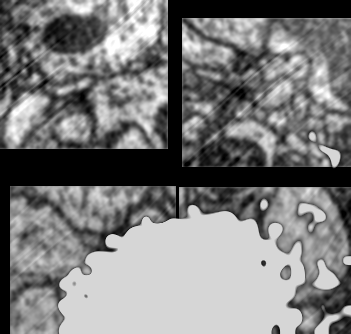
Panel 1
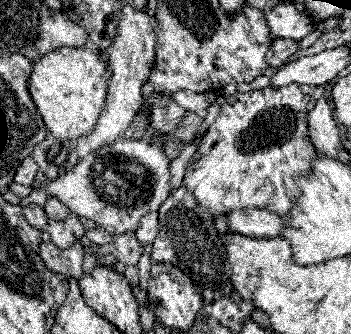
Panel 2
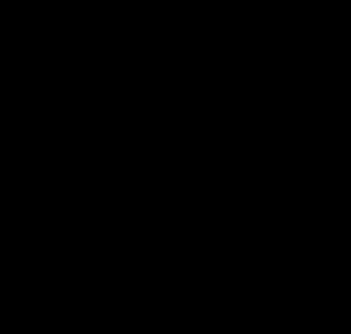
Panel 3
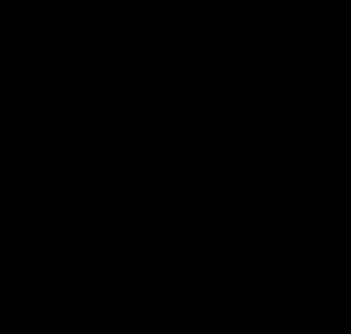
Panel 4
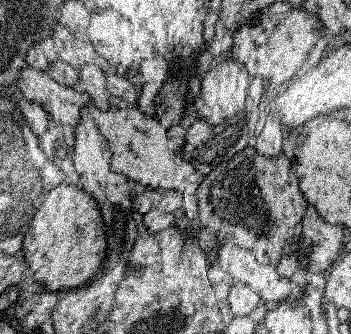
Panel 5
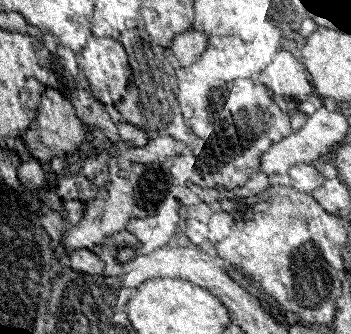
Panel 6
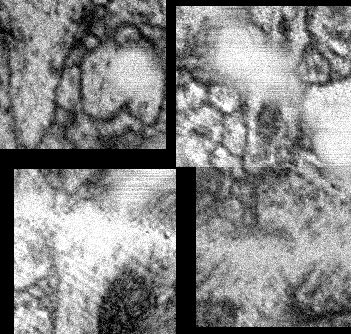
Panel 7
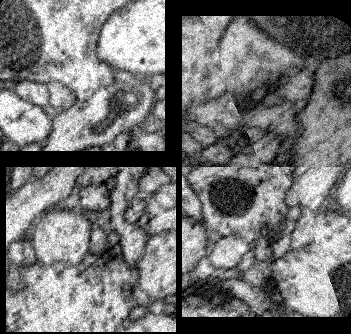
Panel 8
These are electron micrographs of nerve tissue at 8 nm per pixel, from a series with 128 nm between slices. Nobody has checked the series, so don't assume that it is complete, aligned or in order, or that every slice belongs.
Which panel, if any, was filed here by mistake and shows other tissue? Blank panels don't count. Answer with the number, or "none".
none

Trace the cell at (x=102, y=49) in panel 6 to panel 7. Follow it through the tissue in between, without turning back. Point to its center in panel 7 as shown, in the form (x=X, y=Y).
(x=107, y=81)

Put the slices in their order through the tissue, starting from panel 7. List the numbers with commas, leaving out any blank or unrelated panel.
7, 8, 5, 6, 2, 1

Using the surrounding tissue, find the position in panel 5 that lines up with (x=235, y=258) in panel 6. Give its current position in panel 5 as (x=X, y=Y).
(x=140, y=246)

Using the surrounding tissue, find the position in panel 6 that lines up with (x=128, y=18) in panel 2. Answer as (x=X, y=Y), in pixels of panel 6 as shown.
(x=253, y=321)

